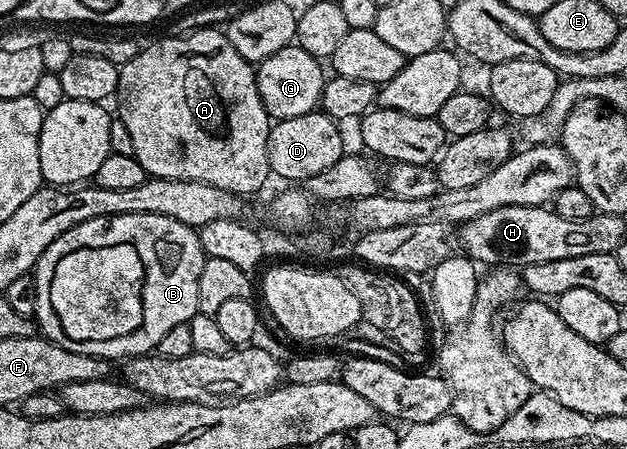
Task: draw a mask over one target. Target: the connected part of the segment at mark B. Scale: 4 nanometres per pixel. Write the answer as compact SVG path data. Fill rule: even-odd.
M117 214L81 222L65 230L61 238L54 240L45 250L45 254L41 254L41 258L35 263L33 275L37 286L37 310L34 319L37 321L38 331L65 350L99 356L110 362L117 360L126 362L132 356L154 353L161 338L165 338L165 334L169 334L173 326L188 324L200 311L197 306L197 282L201 282L201 266L204 259L198 231L161 214ZM83 234L91 238L91 244L97 244L101 240L113 242L117 238L125 240L125 267L133 269L134 283L141 290L141 294L137 295L145 302L145 320L147 320L147 324L143 324L139 334L137 332L133 334L135 336L133 340L125 336L127 332L113 336L113 342L91 342L81 336L71 336L67 332L63 334L61 324L57 322L57 306L55 302L47 302L47 290L51 280L55 278L53 274L57 268L57 256L63 256L65 252L81 246Z

